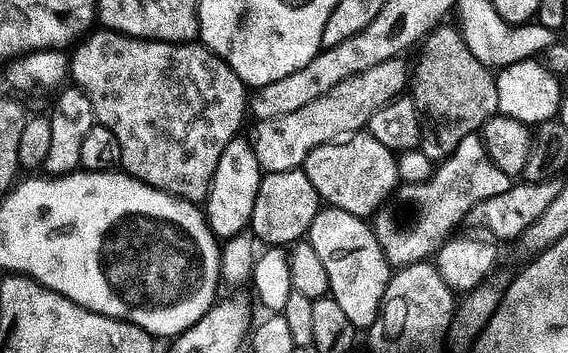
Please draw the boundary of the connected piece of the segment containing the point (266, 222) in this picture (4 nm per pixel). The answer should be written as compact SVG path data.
M303 170L293 172L272 172L264 175L259 184L259 197L255 203L255 212L251 215L250 231L255 231L256 241L264 240L267 244L288 244L294 246L310 233L313 222L319 217L321 199L310 181L309 175Z

